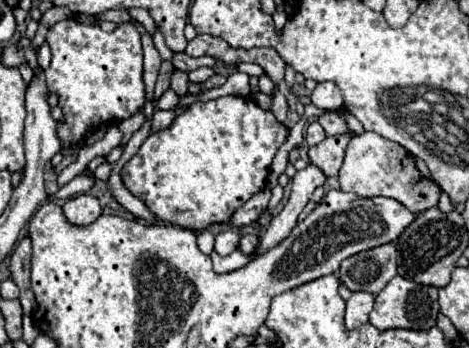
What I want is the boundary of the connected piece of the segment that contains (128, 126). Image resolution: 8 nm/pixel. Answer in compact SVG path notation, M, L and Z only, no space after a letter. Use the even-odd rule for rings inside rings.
M135 113L133 117L129 117L129 119L125 119L125 121L119 123L119 129L121 129L121 133L123 133L123 141L121 141L121 145L127 145L129 137L133 135L133 131L137 131L137 129L143 125L143 121L145 121L143 113Z

